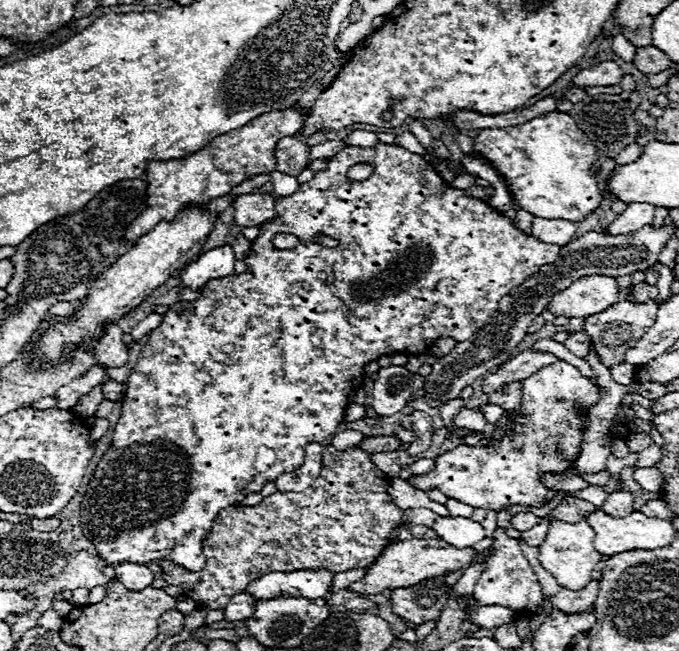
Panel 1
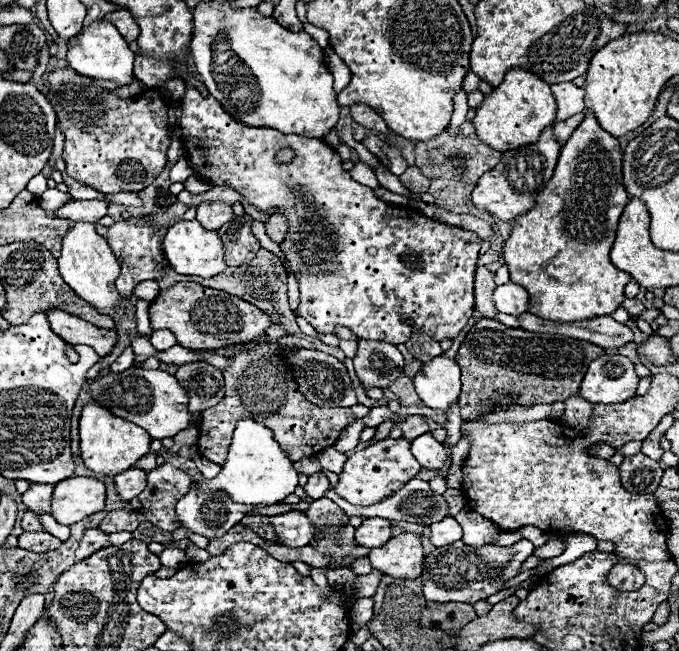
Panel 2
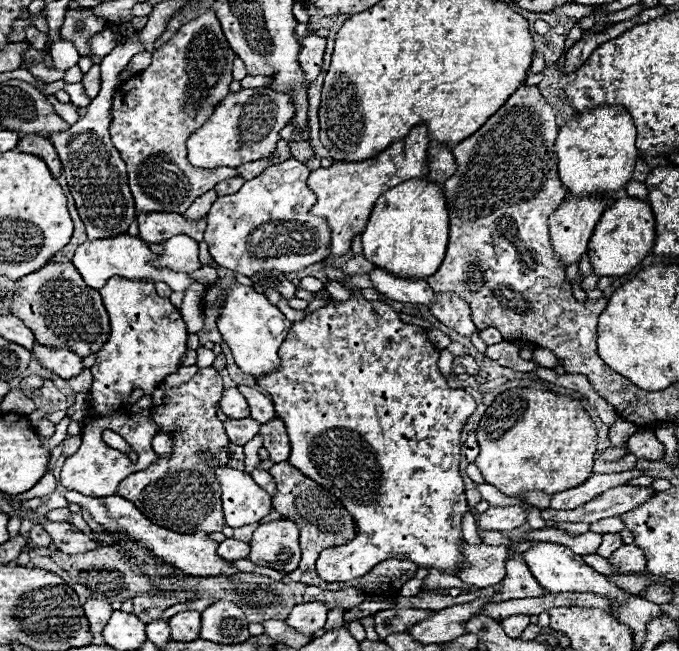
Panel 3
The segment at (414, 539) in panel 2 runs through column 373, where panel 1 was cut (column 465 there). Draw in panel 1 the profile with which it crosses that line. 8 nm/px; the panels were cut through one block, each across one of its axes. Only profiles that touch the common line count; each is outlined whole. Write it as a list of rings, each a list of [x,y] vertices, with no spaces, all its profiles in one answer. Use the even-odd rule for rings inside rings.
[[[418,538],[396,540],[386,546],[386,550],[380,554],[380,558],[368,568],[364,578],[350,584],[346,590],[368,596],[368,594],[380,594],[380,592],[392,590],[392,588],[414,586],[426,578],[434,578],[434,576],[454,572],[458,568],[466,568],[470,564],[470,560],[474,558],[474,554],[476,552],[470,548],[460,550],[460,548],[446,544],[444,540],[418,540]]]

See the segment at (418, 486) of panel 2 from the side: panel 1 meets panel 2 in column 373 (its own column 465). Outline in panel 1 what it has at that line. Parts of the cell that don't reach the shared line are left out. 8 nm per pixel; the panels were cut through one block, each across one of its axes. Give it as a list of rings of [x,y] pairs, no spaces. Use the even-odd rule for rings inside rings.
[[[448,500],[448,502],[446,502],[446,508],[448,508],[450,516],[470,516],[470,514],[474,512],[472,506],[462,504],[462,502],[458,502],[458,500]]]

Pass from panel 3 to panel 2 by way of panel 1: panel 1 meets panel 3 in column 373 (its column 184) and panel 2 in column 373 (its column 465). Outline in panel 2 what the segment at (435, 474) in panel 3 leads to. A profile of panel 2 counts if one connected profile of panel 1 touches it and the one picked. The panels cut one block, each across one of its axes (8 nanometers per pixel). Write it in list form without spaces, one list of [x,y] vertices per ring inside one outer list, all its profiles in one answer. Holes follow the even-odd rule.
[[[186,82],[180,130],[184,156],[202,182],[240,192],[242,198],[262,214],[284,214],[288,218],[290,228],[280,242],[280,250],[300,286],[300,304],[296,312],[318,332],[334,334],[336,328],[346,326],[358,338],[404,344],[410,334],[418,330],[426,336],[436,336],[440,342],[458,336],[472,318],[474,272],[480,256],[480,238],[474,232],[440,224],[410,206],[392,208],[380,200],[372,188],[352,180],[350,172],[342,168],[336,150],[324,140],[242,124],[230,116],[214,96],[202,96],[190,82]],[[282,148],[294,150],[290,162],[276,160]],[[404,318],[412,318],[414,326],[404,324]]]

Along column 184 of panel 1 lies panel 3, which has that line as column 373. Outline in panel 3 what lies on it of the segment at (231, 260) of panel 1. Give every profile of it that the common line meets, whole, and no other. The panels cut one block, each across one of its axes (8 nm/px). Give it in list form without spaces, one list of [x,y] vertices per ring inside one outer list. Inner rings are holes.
[[[374,268],[370,272],[370,280],[374,288],[386,298],[410,304],[424,304],[424,306],[430,306],[434,302],[434,292],[432,288],[428,288],[428,282],[424,278],[402,278],[392,272]]]

